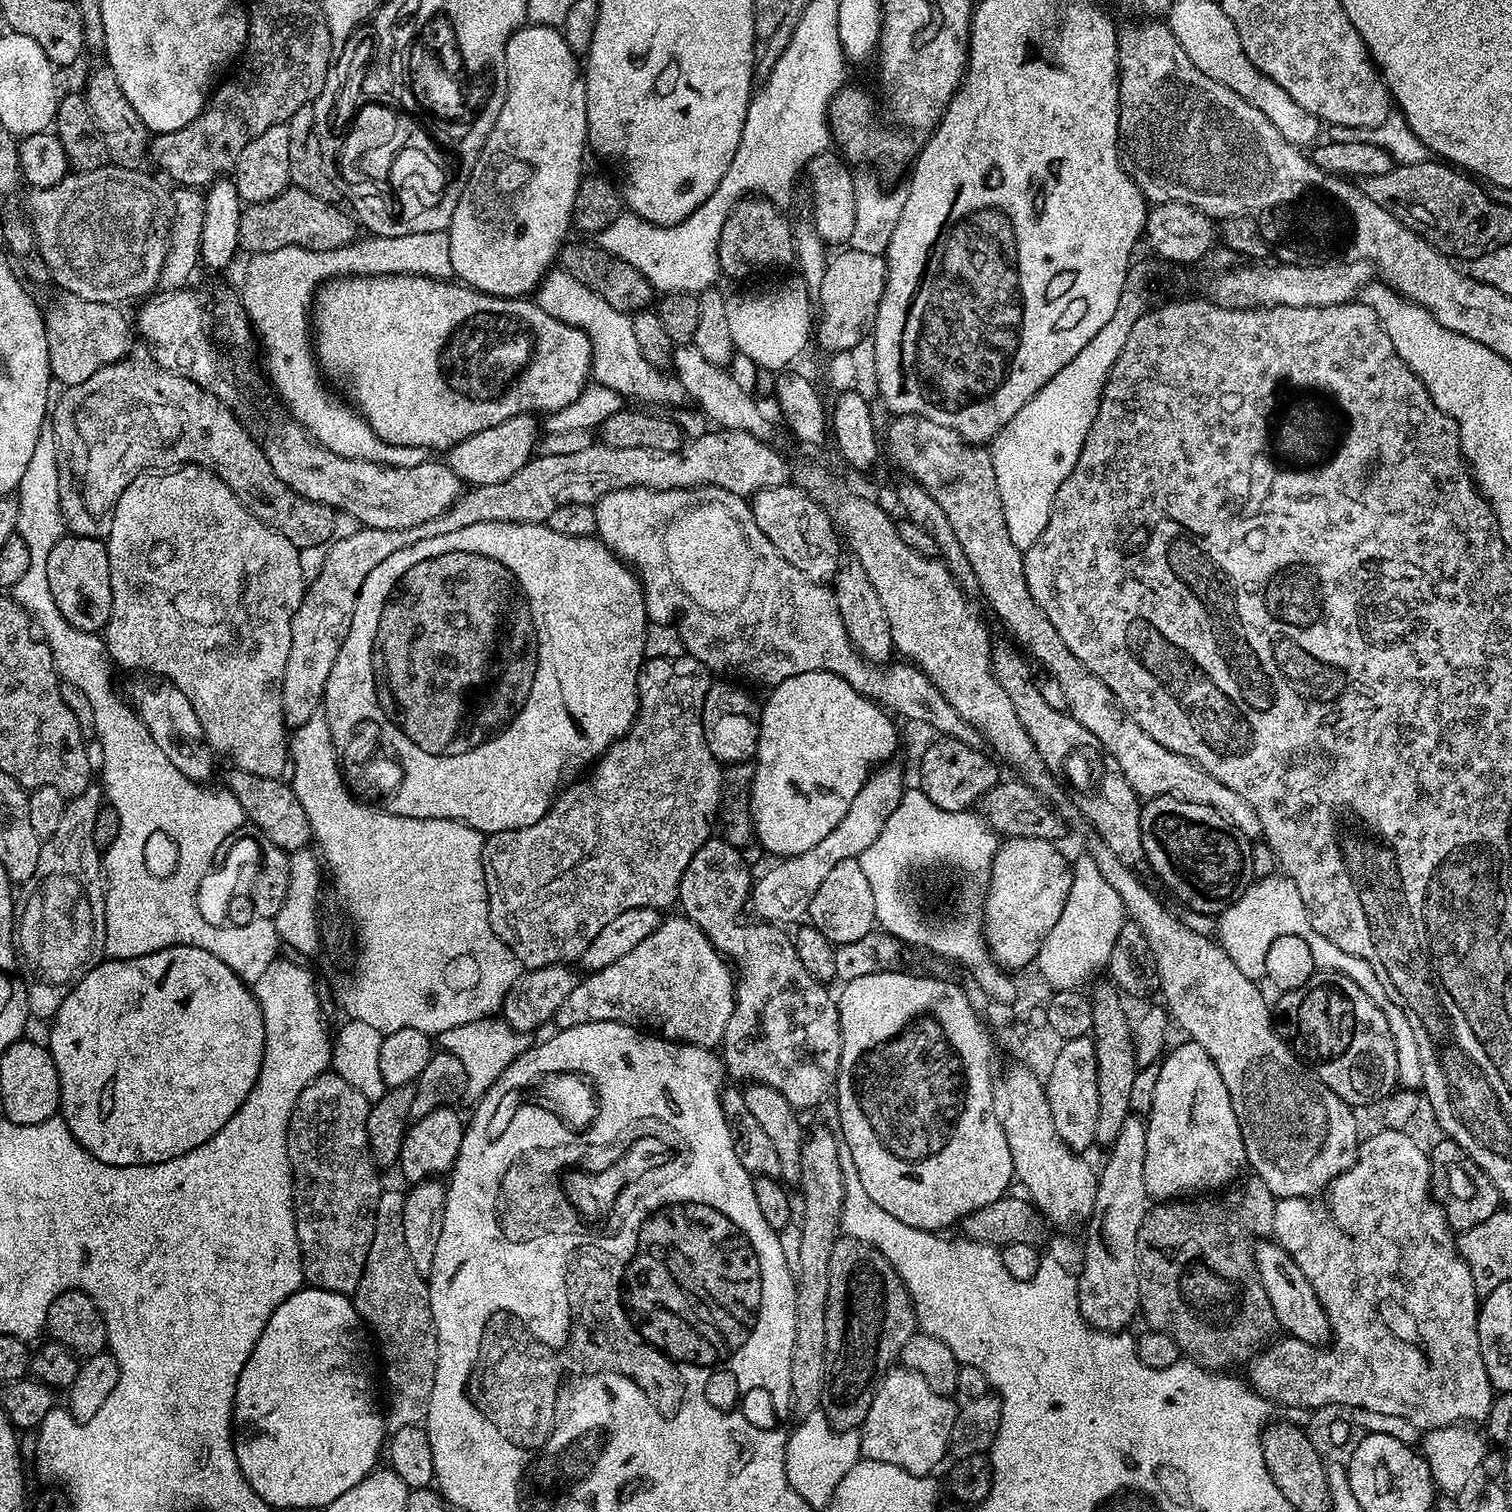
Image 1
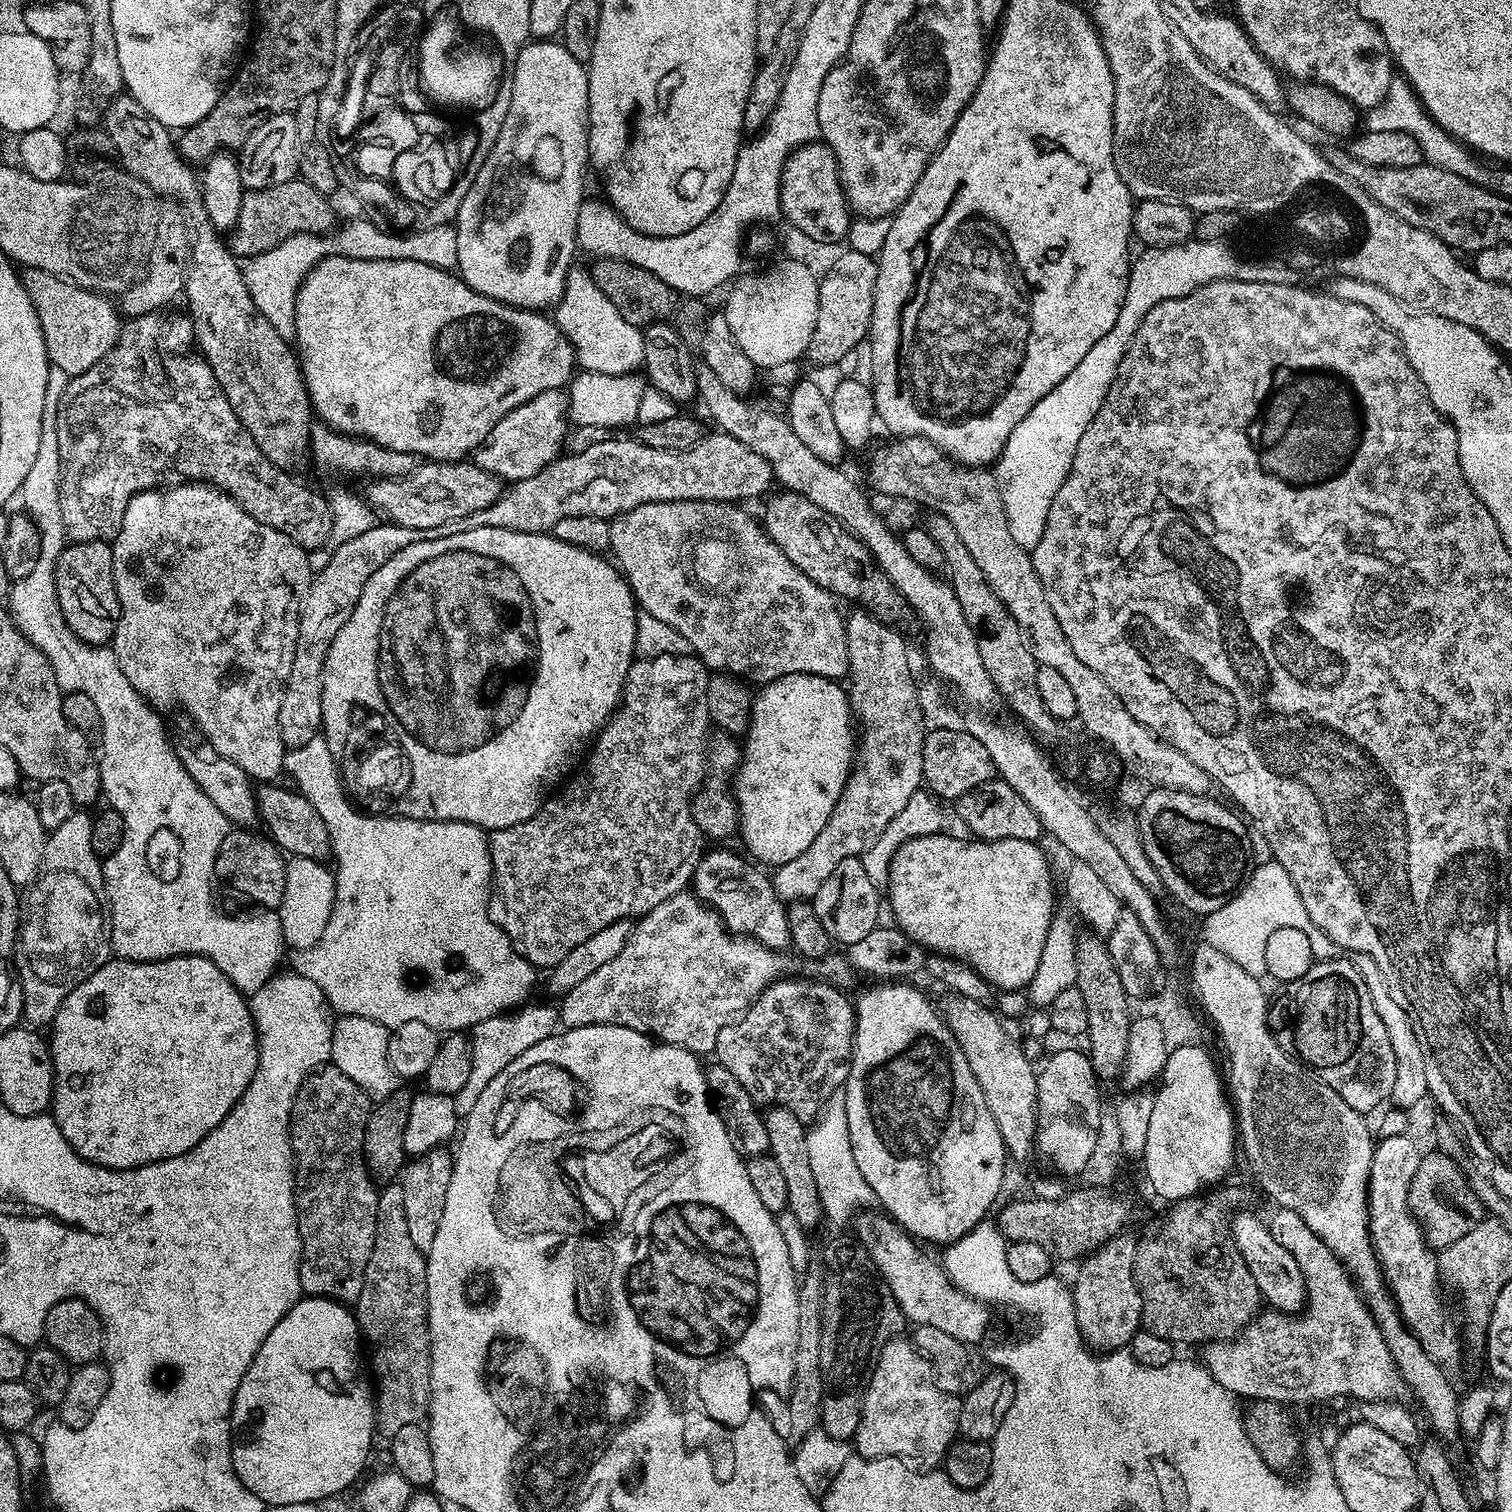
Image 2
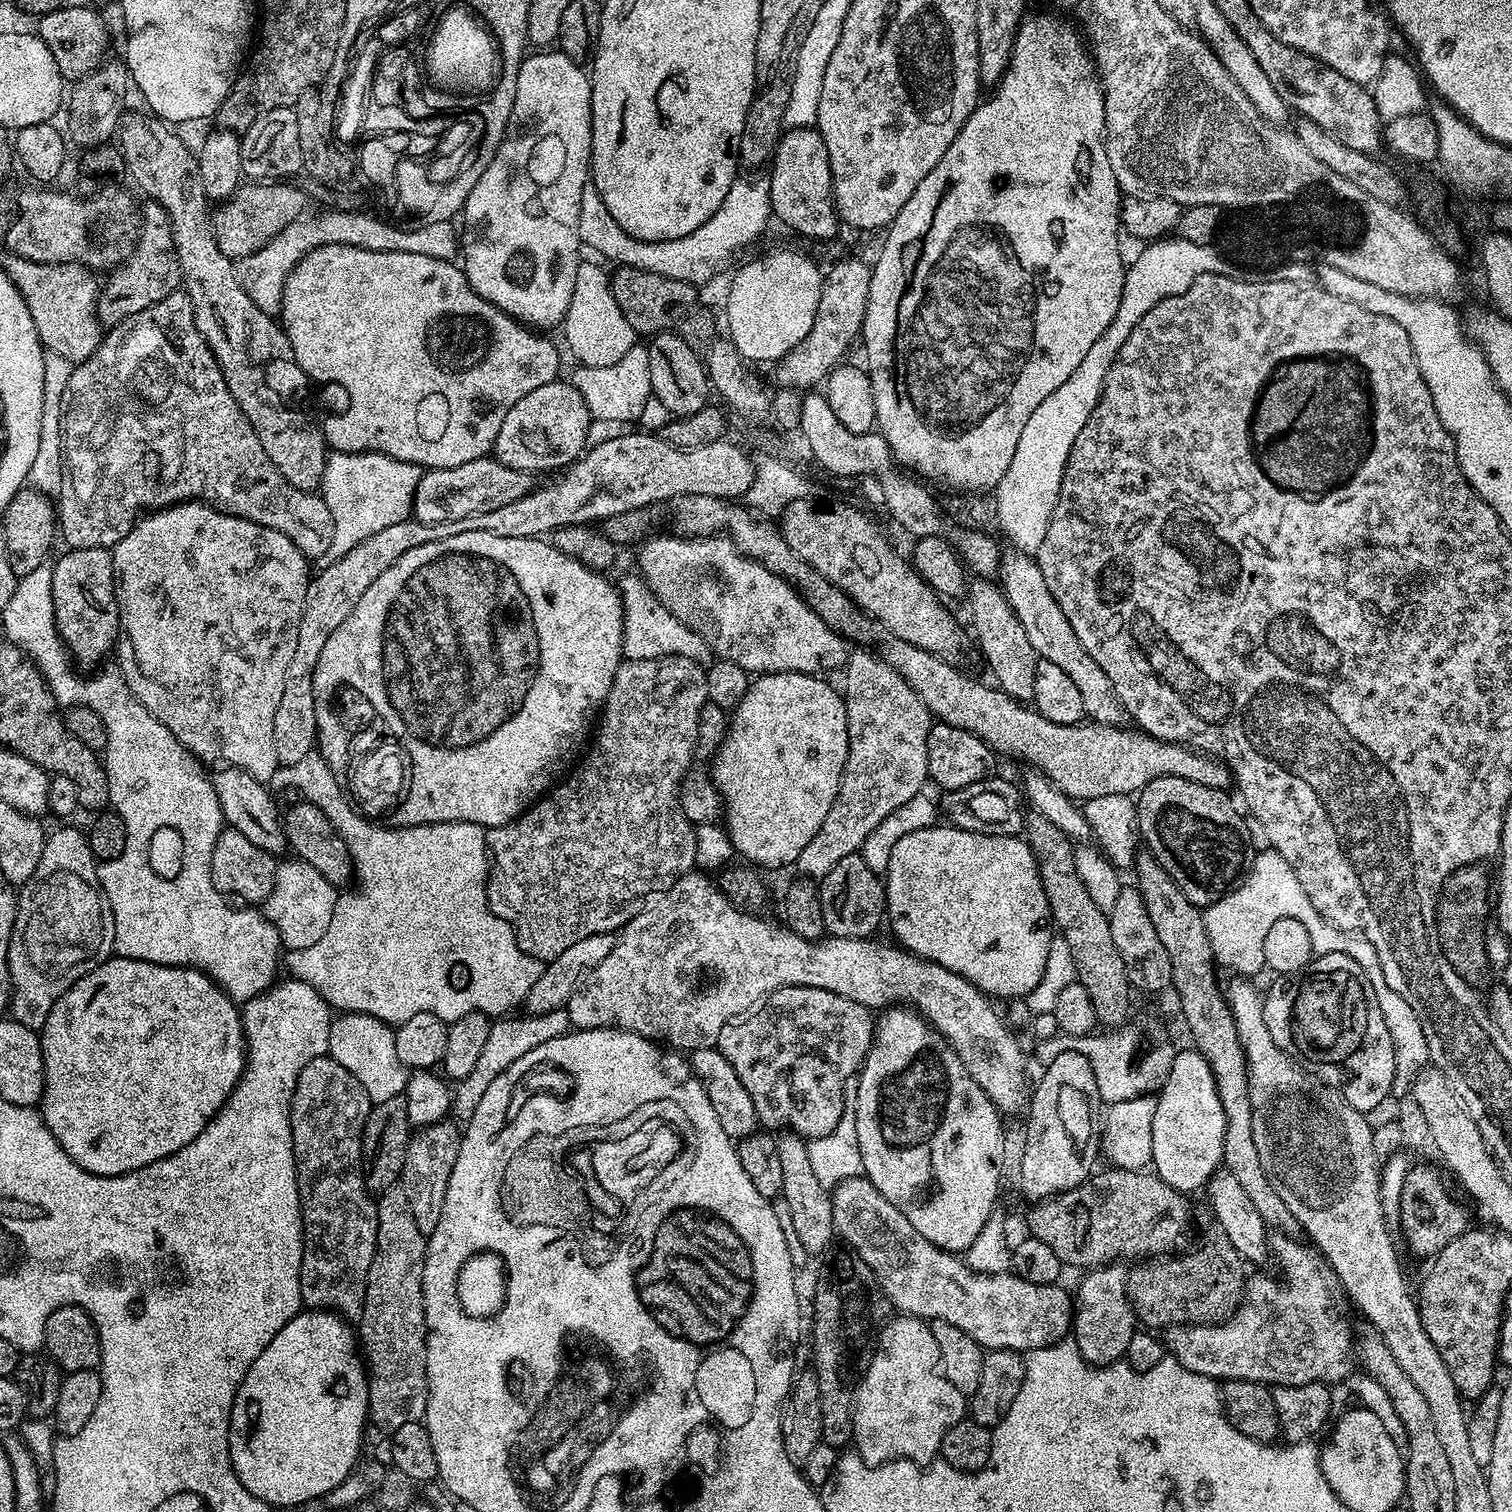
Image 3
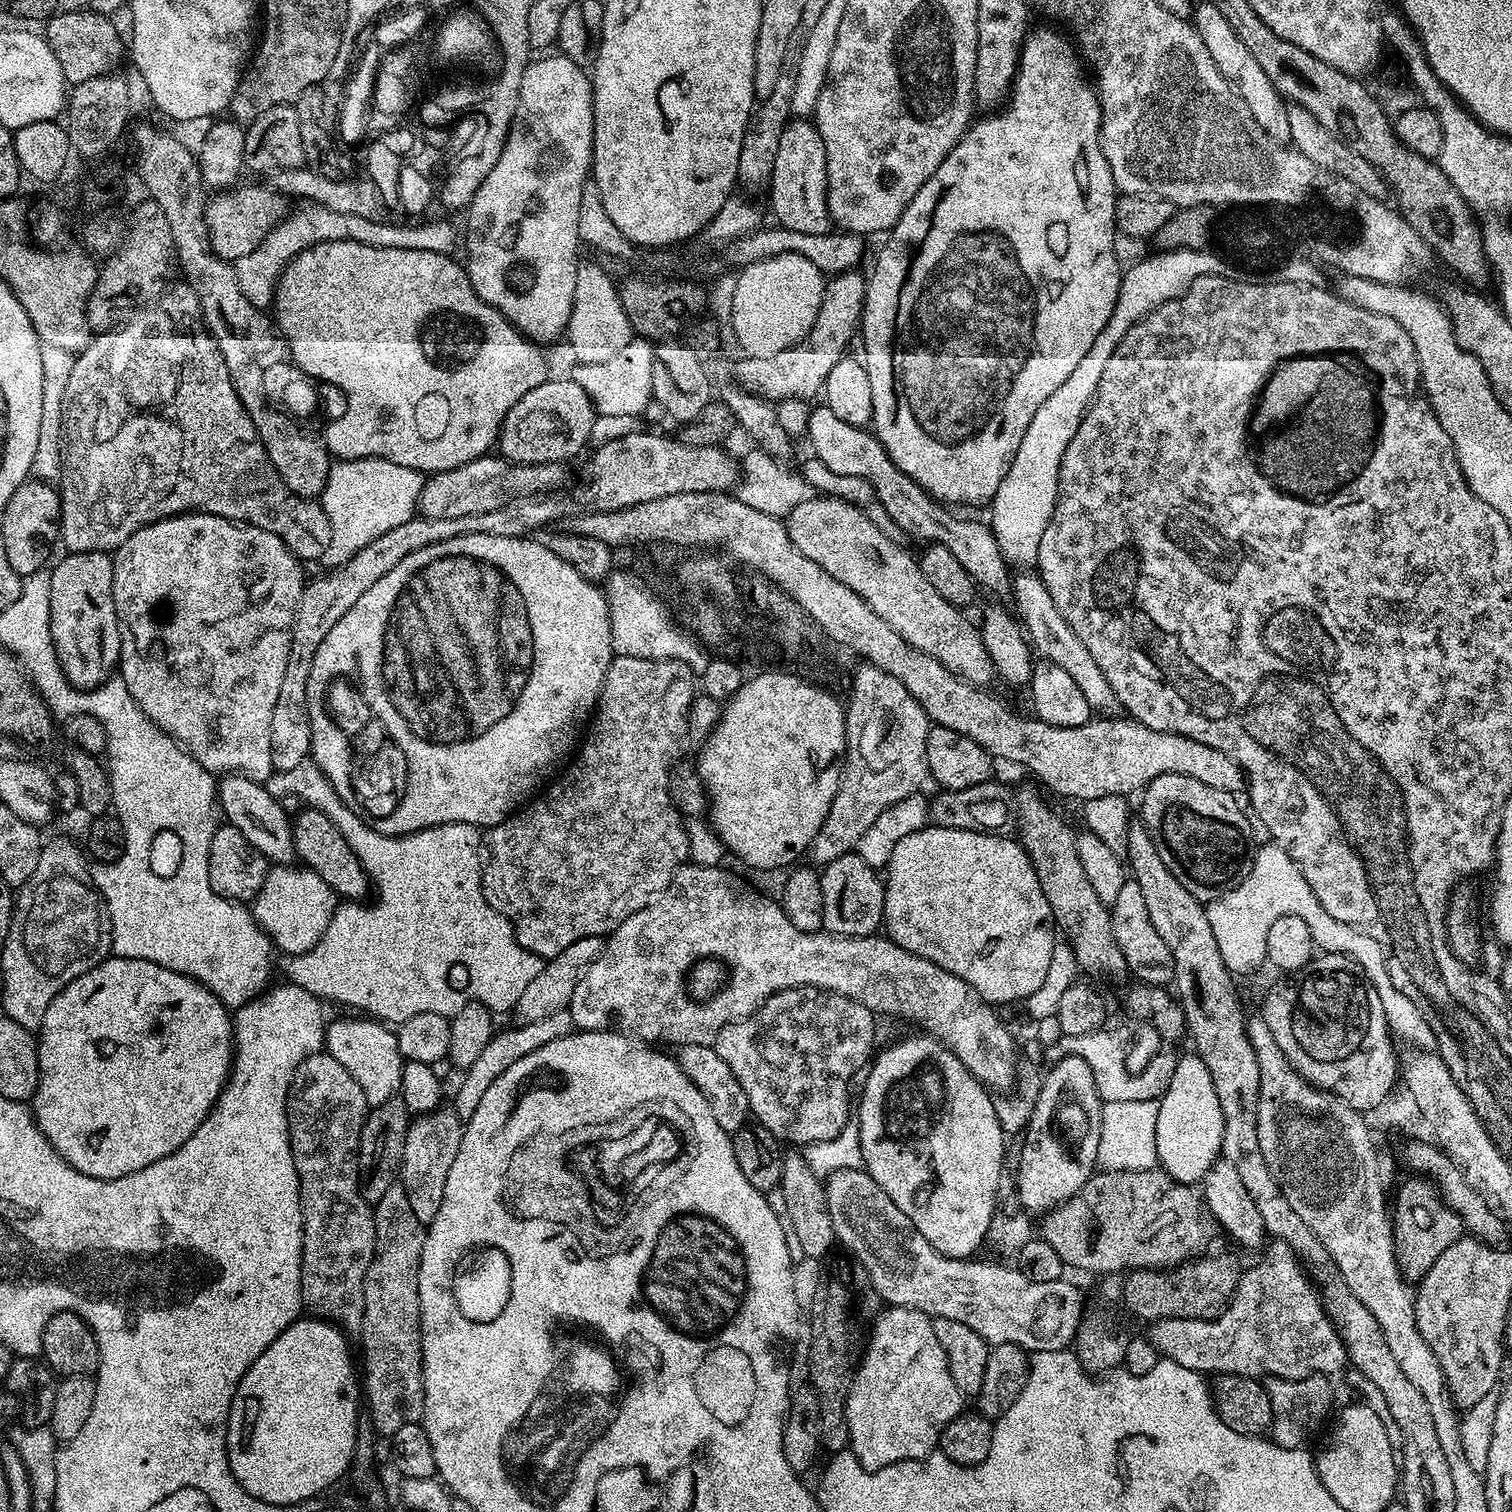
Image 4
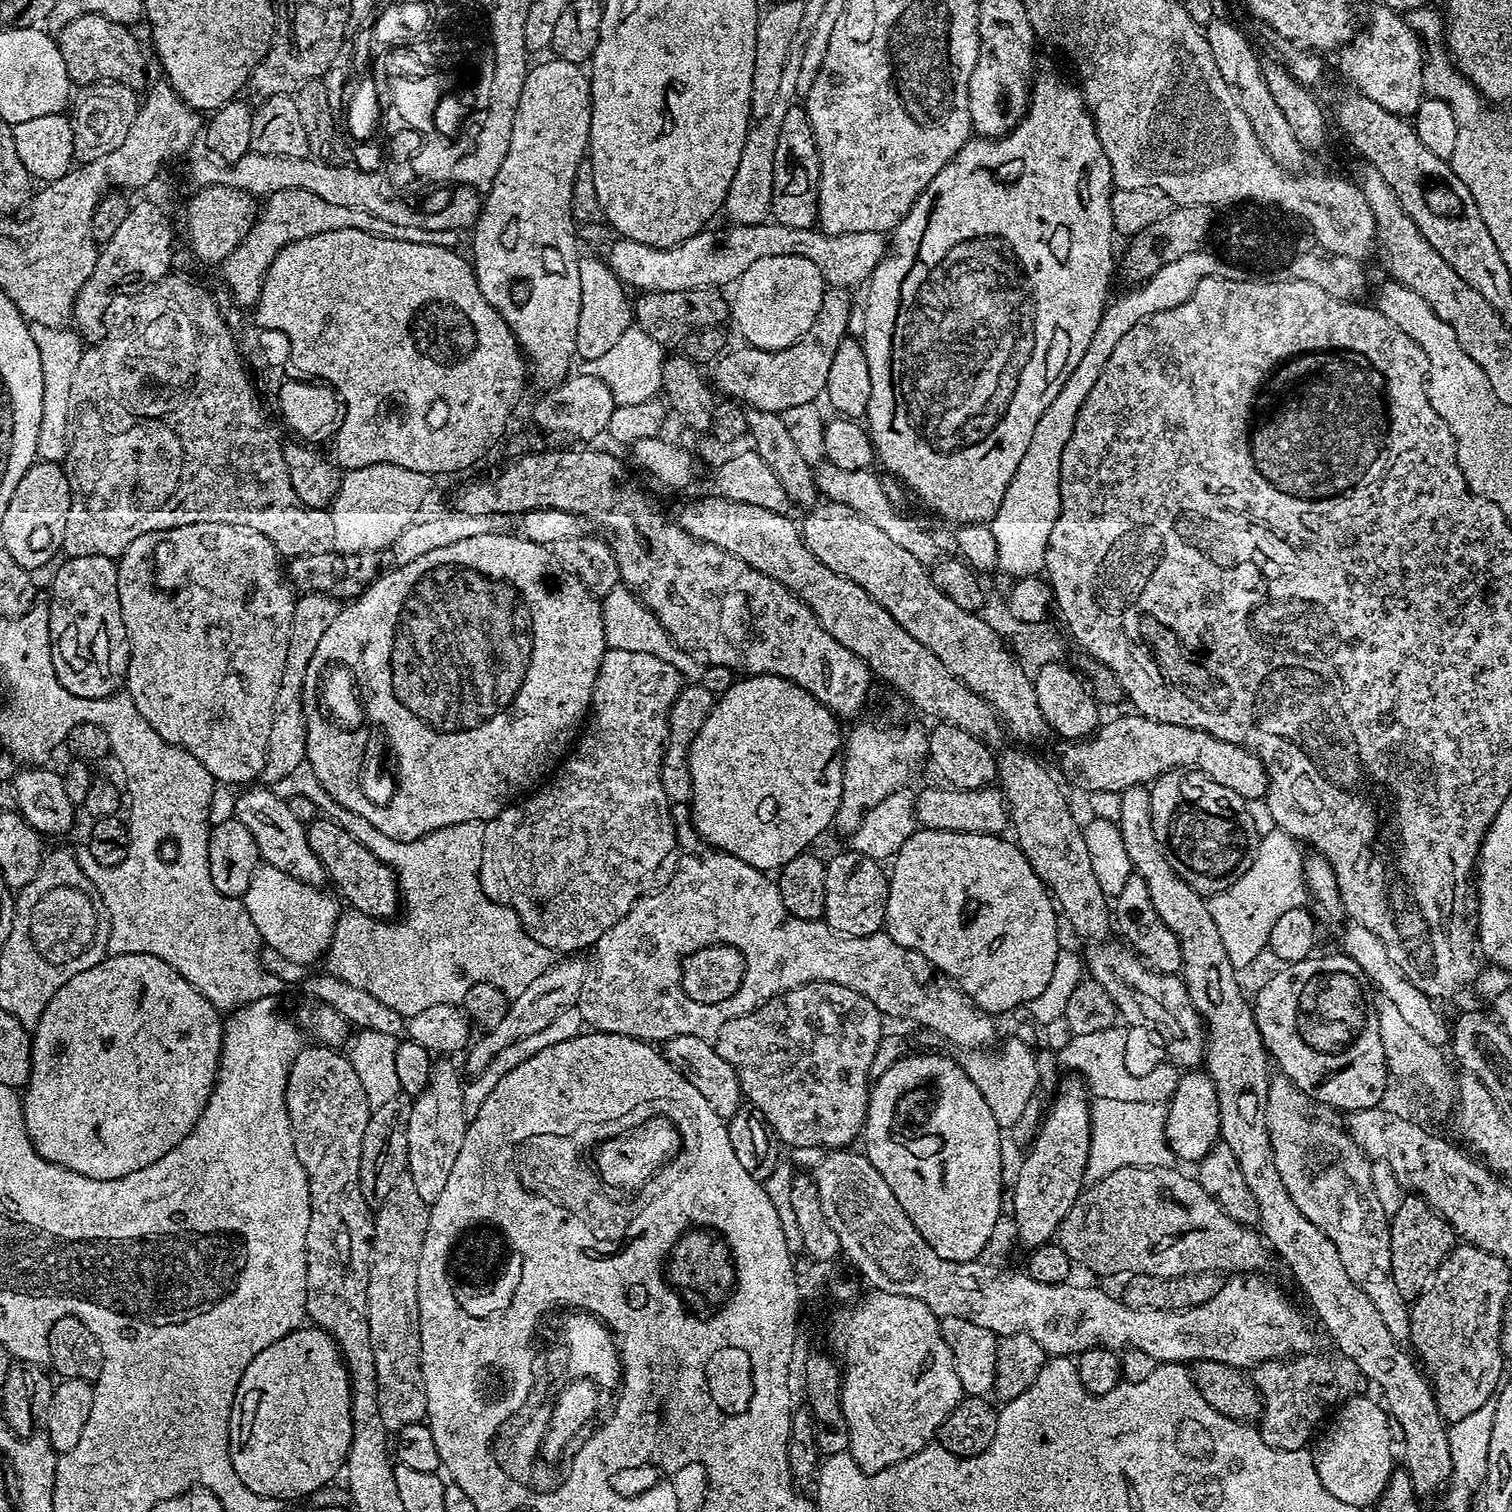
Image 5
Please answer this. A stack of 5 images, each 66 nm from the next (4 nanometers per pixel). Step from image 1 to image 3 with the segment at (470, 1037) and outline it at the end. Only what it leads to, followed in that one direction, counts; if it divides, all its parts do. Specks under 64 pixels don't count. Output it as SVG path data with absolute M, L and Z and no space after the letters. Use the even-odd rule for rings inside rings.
M567 1007L550 1010L550 1014L538 1014L537 1016L524 1014L521 1020L508 1019L512 1018L500 1018L491 1025L489 1037L486 1038L486 1046L483 1047L482 1054L479 1055L478 1062L474 1065L474 1070L471 1070L464 1080L455 1085L454 1116L457 1121L466 1122L468 1112L478 1110L478 1102L482 1102L482 1094L486 1094L490 1082L494 1082L494 1078L498 1078L498 1074L502 1074L510 1066L514 1066L514 1062L518 1062L518 1058L522 1058L522 1054L530 1054L530 1050L534 1050L534 1046L542 1046L542 1042L546 1042L550 1038L565 1036L570 1030Z

